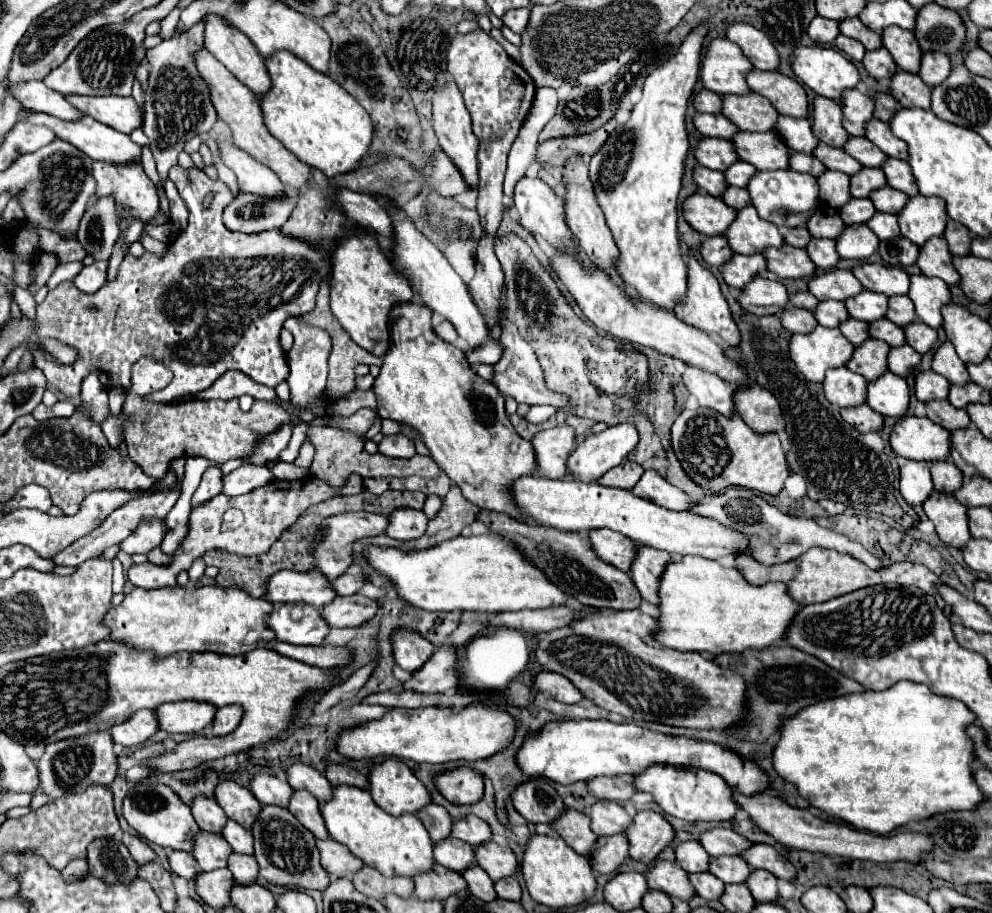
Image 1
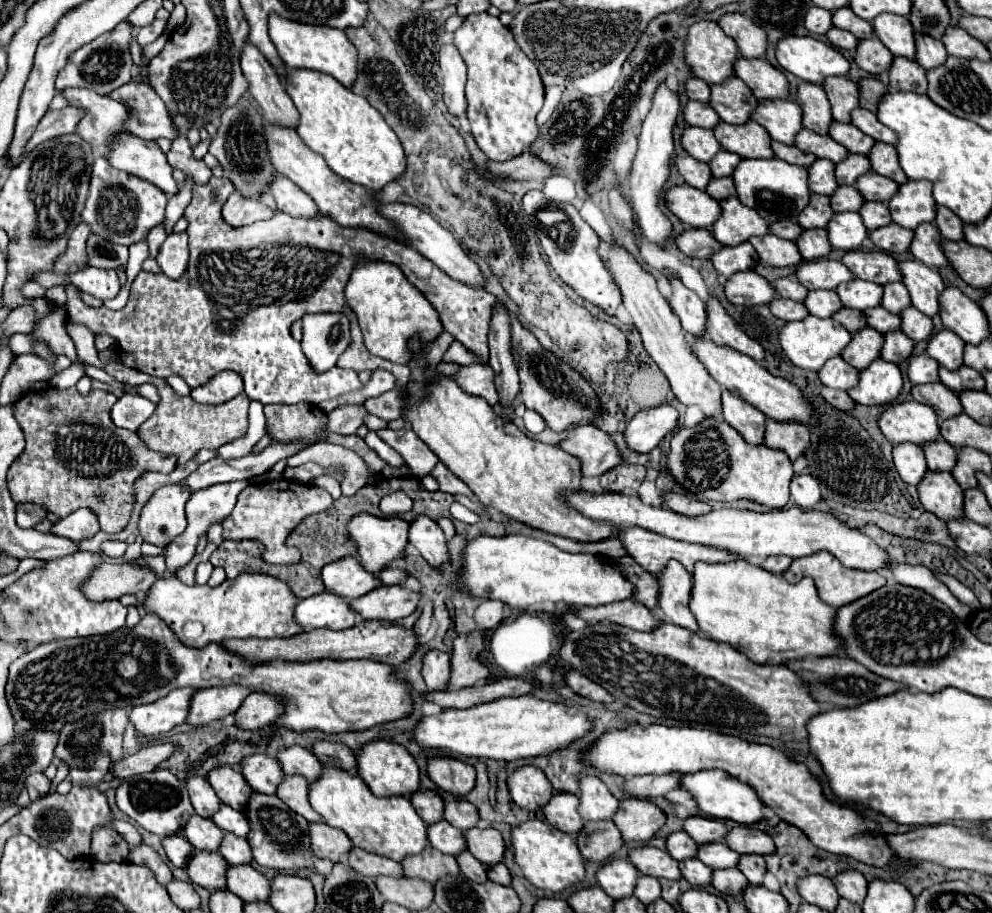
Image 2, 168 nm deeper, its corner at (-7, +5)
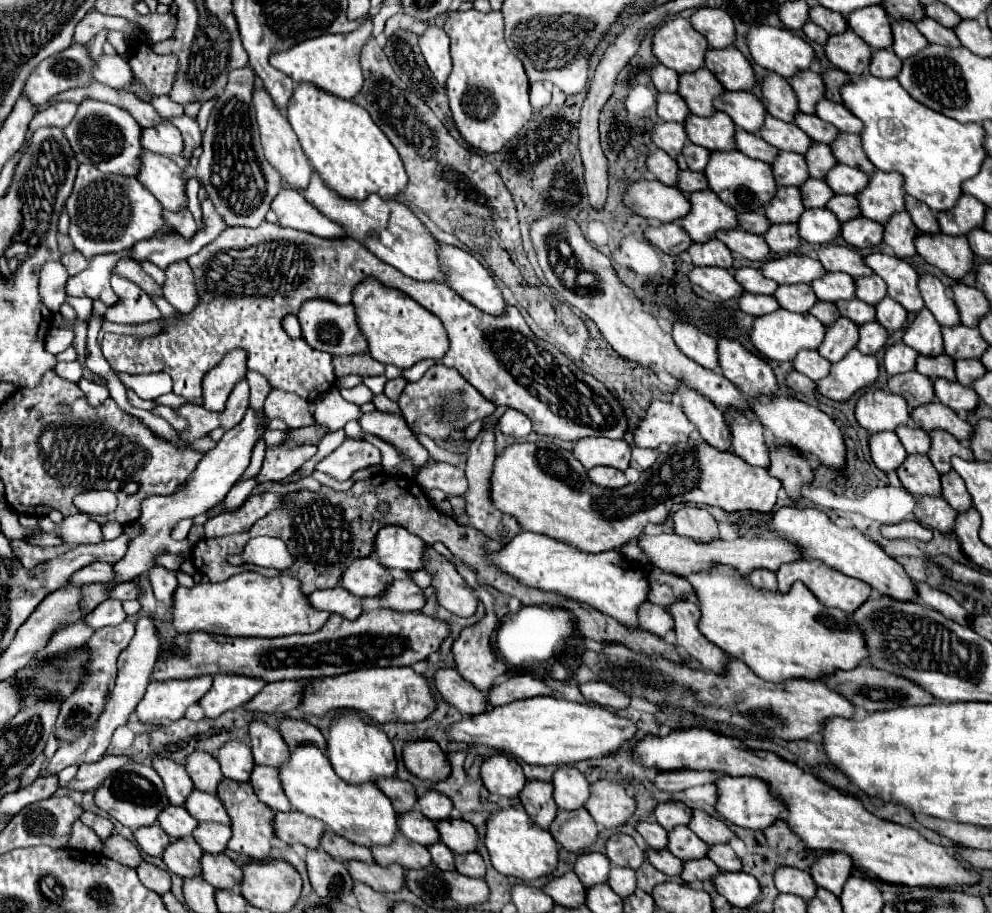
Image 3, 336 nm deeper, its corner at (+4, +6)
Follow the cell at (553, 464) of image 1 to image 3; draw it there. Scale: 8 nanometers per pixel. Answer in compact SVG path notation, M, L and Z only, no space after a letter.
M587 436L575 442L573 456L585 466L585 470L595 466L615 466L617 470L627 470L631 446L625 440Z

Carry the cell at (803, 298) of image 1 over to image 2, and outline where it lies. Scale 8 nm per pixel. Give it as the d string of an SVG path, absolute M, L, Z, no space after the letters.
M780 277L780 279L772 281L772 287L774 287L778 297L792 299L792 301L802 301L806 297L806 293L808 293L806 287L798 285L798 281L794 281L790 277Z

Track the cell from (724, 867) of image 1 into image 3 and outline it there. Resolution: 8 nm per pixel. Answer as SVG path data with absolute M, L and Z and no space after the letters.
M675 828L669 834L667 850L677 858L681 858L683 862L689 862L689 860L705 858L709 846L703 844L703 840L699 840L699 836L695 836L695 832L691 832L689 828Z

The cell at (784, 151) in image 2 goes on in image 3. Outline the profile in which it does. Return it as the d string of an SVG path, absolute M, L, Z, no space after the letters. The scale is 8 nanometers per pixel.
M737 130L735 142L737 142L737 150L741 150L743 154L763 160L763 162L769 162L769 164L775 162L775 158L779 156L779 150L773 148L771 144L767 144L761 136L755 136L755 134L749 134L743 130Z

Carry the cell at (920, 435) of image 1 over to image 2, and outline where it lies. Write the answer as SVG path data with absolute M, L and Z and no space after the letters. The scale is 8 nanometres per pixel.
M900 401L900 403L890 403L884 413L880 415L878 419L878 427L880 431L884 433L884 437L890 441L890 443L904 443L904 441L910 441L910 443L916 443L916 445L924 445L928 441L936 441L940 437L940 427L938 427L938 417L936 413L918 403L918 401Z

